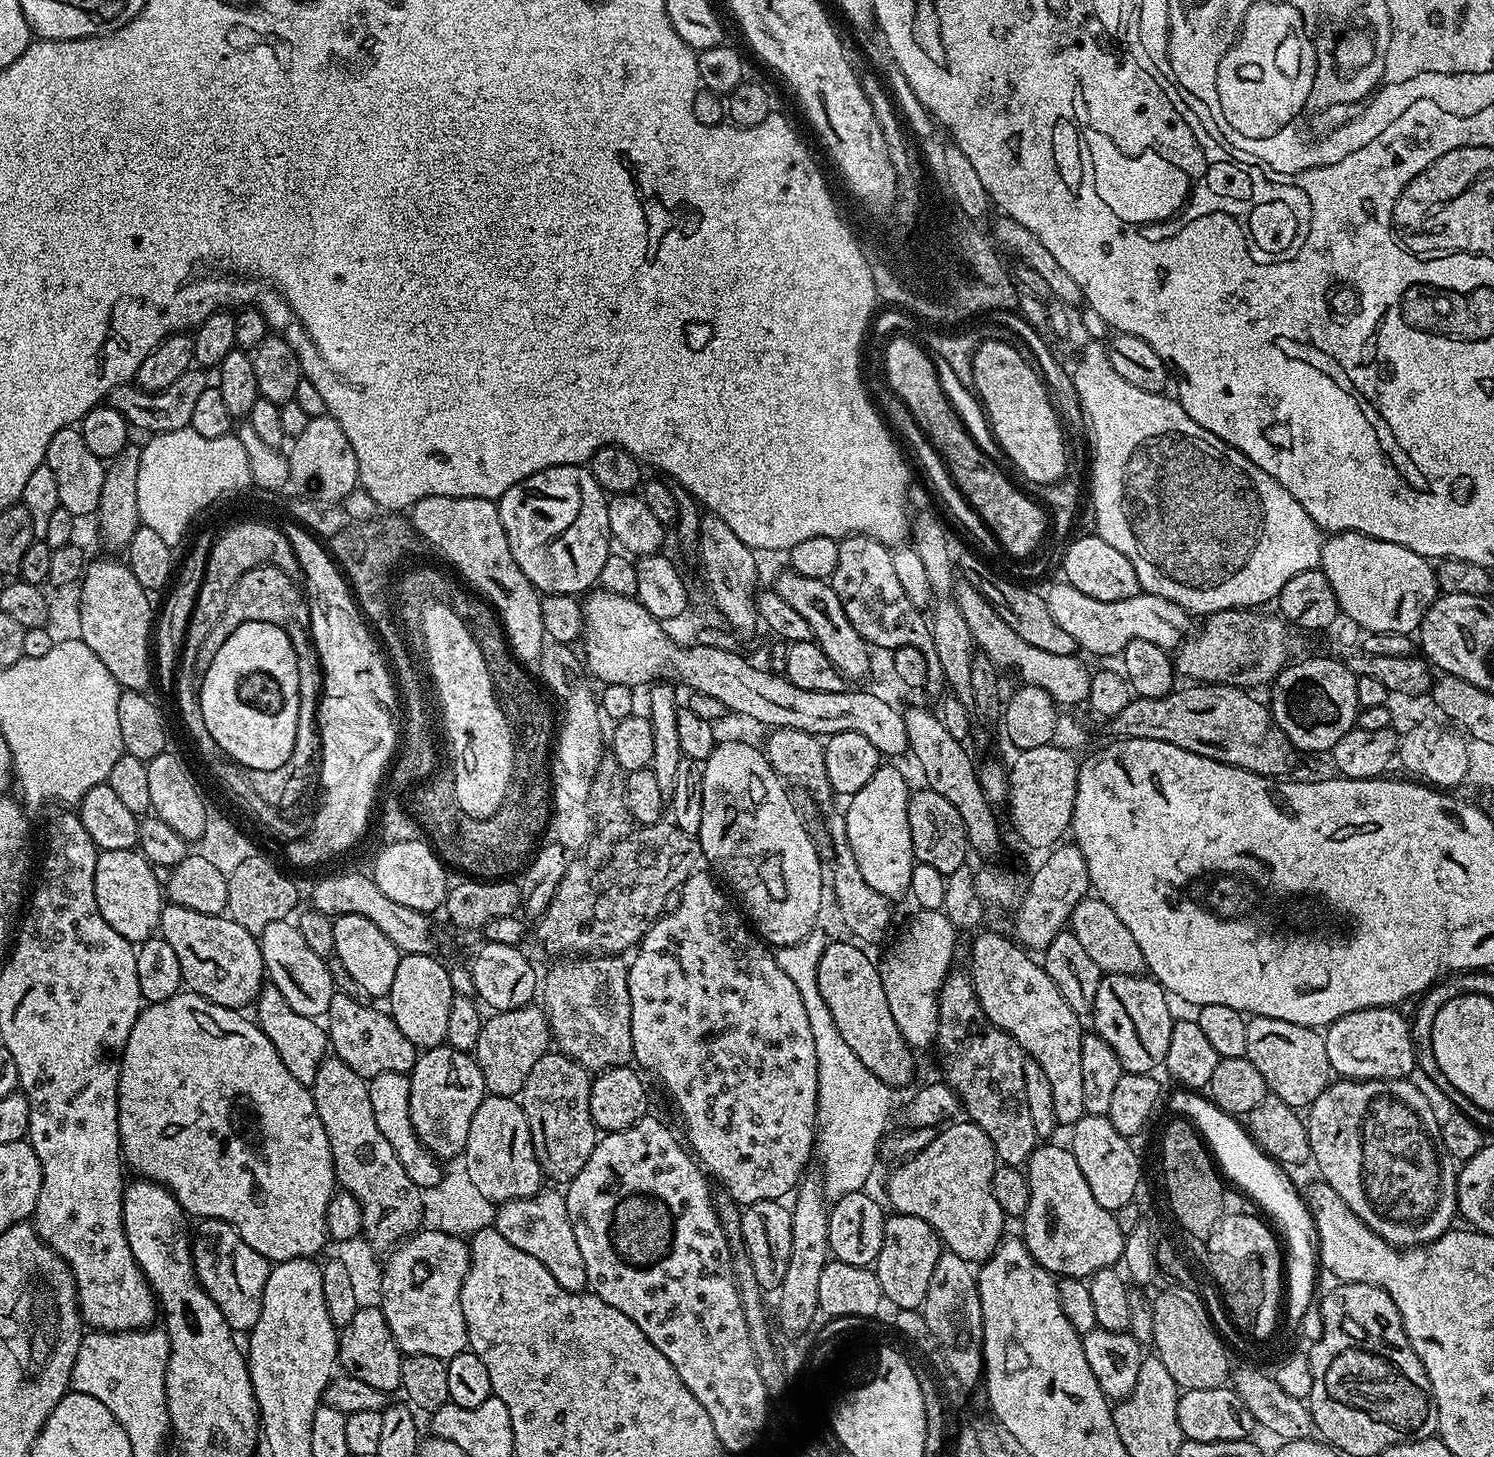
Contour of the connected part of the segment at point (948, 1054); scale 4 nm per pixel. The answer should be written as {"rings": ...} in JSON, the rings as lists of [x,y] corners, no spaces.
{"rings":[[[952,970],[939,990],[937,1006],[937,1032],[935,1047],[940,1047],[940,1064],[944,1067],[943,1079],[959,1097],[963,1111],[968,1111],[967,1119],[978,1125],[990,1138],[996,1151],[996,1159],[1001,1165],[1020,1168],[1027,1165],[1032,1151],[1038,1147],[1038,1137],[1030,1109],[1026,1106],[1026,1082],[1024,1081],[1024,1061],[1026,1054],[1020,1043],[1001,1028],[995,1028],[980,1008],[971,975],[967,971]]]}

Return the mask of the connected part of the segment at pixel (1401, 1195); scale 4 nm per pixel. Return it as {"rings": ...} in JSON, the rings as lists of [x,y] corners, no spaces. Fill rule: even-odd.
{"rings":[[[1340,1078],[1329,1083],[1328,1089],[1322,1094],[1318,1094],[1318,1098],[1306,1112],[1310,1150],[1312,1151],[1311,1157],[1318,1162],[1321,1181],[1335,1190],[1338,1193],[1338,1198],[1342,1198],[1342,1202],[1346,1202],[1346,1206],[1350,1206],[1350,1210],[1354,1214],[1358,1214],[1358,1218],[1362,1218],[1362,1222],[1366,1222],[1366,1226],[1370,1226],[1370,1230],[1374,1230],[1374,1234],[1378,1234],[1383,1240],[1390,1242],[1395,1248],[1401,1250],[1433,1244],[1443,1232],[1447,1232],[1453,1227],[1452,1219],[1457,1219],[1458,1216],[1456,1206],[1457,1165],[1452,1157],[1445,1153],[1441,1145],[1441,1121],[1438,1116],[1436,1120],[1436,1112],[1432,1109],[1427,1094],[1418,1085],[1411,1084],[1412,1082],[1408,1078],[1403,1080],[1345,1080]]]}

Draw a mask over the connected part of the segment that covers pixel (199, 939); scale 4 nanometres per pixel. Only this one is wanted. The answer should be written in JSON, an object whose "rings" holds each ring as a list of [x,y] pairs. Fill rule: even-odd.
{"rings":[[[171,902],[160,909],[158,932],[174,949],[181,981],[191,991],[227,1008],[244,1010],[247,1004],[248,1007],[255,1005],[266,983],[266,973],[260,941],[253,933],[238,926],[238,922],[228,919],[227,915],[198,914],[198,910],[186,910]]]}

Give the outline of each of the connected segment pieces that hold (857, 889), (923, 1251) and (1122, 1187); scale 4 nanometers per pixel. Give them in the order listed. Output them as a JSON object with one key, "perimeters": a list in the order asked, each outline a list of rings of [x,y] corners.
{"perimeters":[[[[836,814],[828,820],[828,836],[832,839],[832,852],[836,857],[830,864],[830,896],[836,899],[836,908],[840,911],[840,920],[853,932],[855,939],[860,942],[864,940],[880,940],[888,932],[888,923],[892,920],[893,901],[888,897],[878,894],[862,878],[858,871],[858,862],[854,862],[854,854],[848,845],[846,838],[846,826],[843,815]]],[[[892,1214],[884,1221],[882,1250],[878,1254],[874,1271],[884,1300],[893,1304],[893,1309],[919,1309],[930,1286],[930,1274],[942,1251],[942,1241],[932,1229],[930,1222],[913,1216]]],[[[1087,1114],[1071,1125],[1070,1132],[1074,1162],[1078,1162],[1078,1170],[1082,1170],[1082,1178],[1086,1178],[1086,1186],[1090,1186],[1090,1194],[1094,1194],[1098,1206],[1115,1214],[1122,1206],[1133,1203],[1136,1191],[1142,1188],[1142,1160],[1131,1149],[1129,1137],[1118,1134],[1107,1116]]]]}

